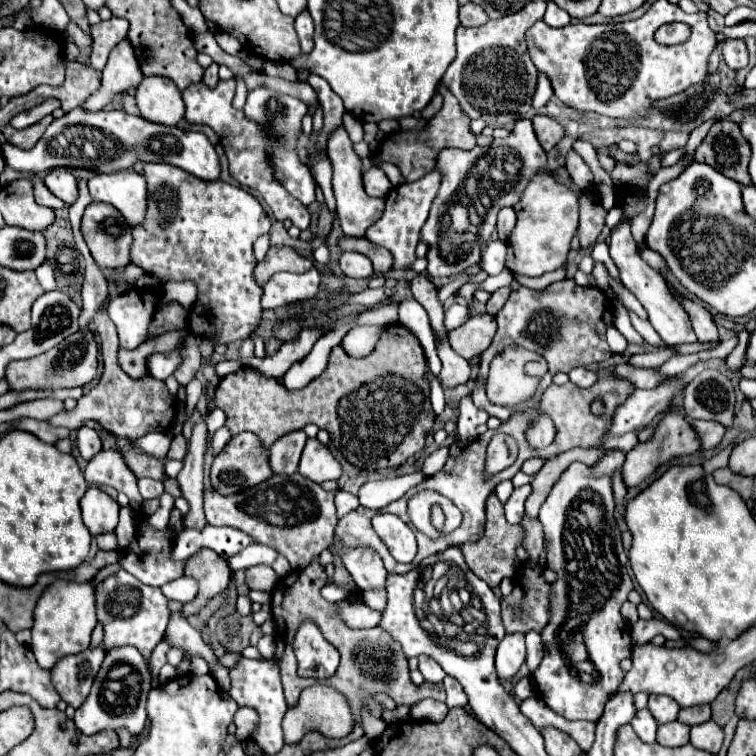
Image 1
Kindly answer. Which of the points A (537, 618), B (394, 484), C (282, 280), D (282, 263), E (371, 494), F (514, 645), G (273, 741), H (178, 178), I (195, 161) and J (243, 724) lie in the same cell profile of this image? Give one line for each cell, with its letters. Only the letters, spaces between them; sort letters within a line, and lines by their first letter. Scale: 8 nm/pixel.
A
B E
C
D
F
G
H
I
J

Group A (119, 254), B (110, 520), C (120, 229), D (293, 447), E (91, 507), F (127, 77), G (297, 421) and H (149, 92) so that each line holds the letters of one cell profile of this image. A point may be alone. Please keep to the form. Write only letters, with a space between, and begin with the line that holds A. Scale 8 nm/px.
A C
B E
D
F
G
H

